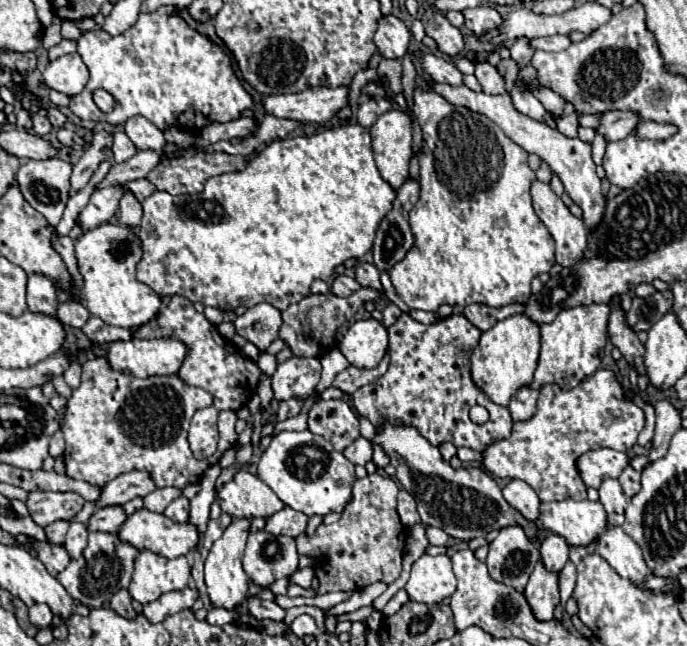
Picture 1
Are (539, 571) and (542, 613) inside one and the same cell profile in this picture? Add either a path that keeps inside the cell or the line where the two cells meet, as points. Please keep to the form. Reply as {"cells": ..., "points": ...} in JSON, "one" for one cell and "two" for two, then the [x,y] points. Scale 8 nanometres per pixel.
{"cells":"one","points":[[547,590],[543,606]]}

